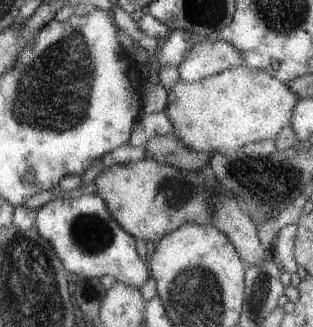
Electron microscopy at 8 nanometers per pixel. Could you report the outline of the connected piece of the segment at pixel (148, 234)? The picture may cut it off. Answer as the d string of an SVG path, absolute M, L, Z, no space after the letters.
M147 158L107 167L96 177L94 184L95 193L105 198L111 214L127 233L137 239L159 243L183 224L212 224L229 238L247 268L270 257L259 240L255 222L242 210L235 194L225 190L216 177L208 179L199 171L184 170Z

